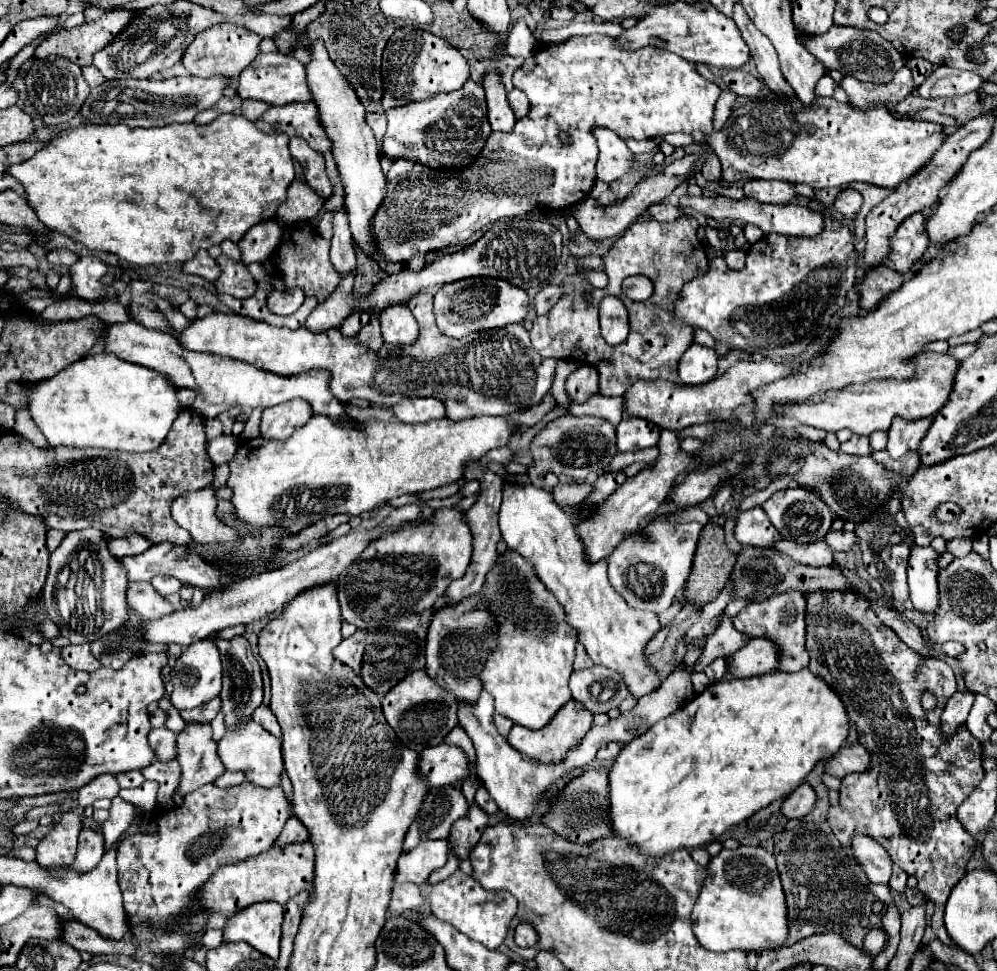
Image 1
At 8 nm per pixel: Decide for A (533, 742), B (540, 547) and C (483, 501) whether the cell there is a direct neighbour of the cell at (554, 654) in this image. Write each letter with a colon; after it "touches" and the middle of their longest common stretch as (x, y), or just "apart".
A: touches (543, 725)
B: touches (548, 589)
C: touches (486, 573)

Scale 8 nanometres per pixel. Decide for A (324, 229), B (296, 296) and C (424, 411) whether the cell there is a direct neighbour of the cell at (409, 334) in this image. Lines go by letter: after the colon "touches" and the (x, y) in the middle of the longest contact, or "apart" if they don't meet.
A: apart
B: apart
C: apart

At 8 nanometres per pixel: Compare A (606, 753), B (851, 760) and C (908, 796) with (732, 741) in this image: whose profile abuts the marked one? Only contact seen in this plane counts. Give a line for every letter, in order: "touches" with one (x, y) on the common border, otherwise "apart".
A: touches (616, 756)
B: touches (834, 753)
C: touches (832, 689)

